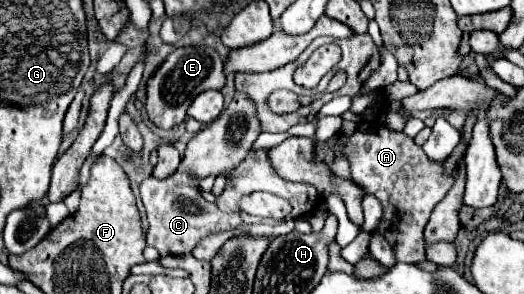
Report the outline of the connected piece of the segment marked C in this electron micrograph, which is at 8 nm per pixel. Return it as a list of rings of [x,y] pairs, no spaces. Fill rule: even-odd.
[[[235,91],[233,101],[225,107],[221,117],[209,123],[187,143],[185,157],[175,175],[167,179],[155,179],[151,175],[141,183],[139,191],[149,221],[147,229],[149,247],[155,247],[161,253],[161,257],[187,255],[199,243],[199,239],[217,231],[227,231],[241,223],[237,215],[227,215],[219,211],[215,203],[207,203],[205,199],[201,199],[197,179],[203,179],[207,175],[219,175],[221,171],[239,165],[245,159],[251,145],[255,143],[255,139],[259,137],[259,133],[261,131],[259,131],[259,119],[255,119],[255,103],[251,103],[251,99],[243,95],[243,91]]]

